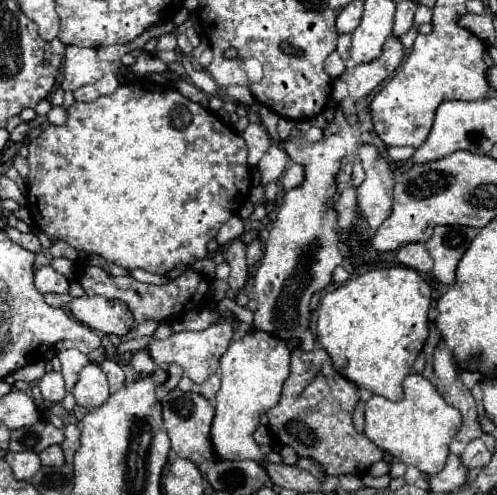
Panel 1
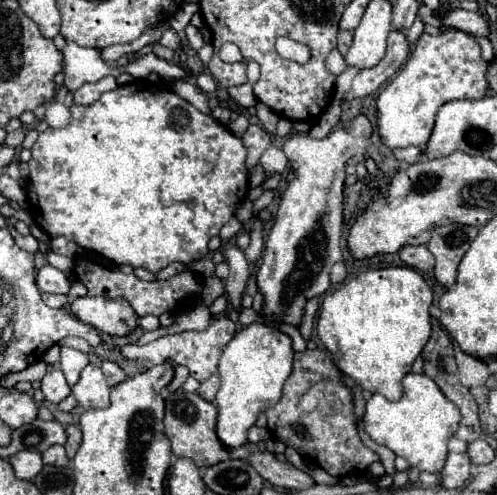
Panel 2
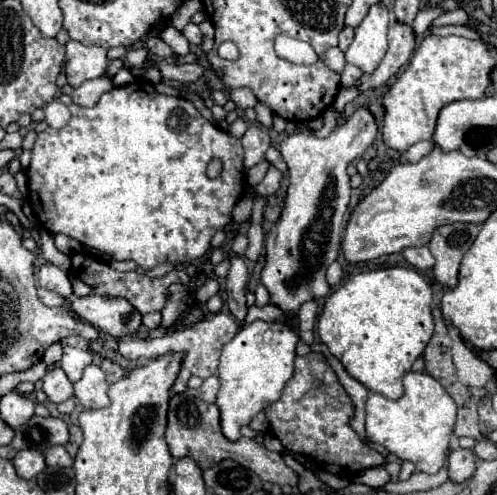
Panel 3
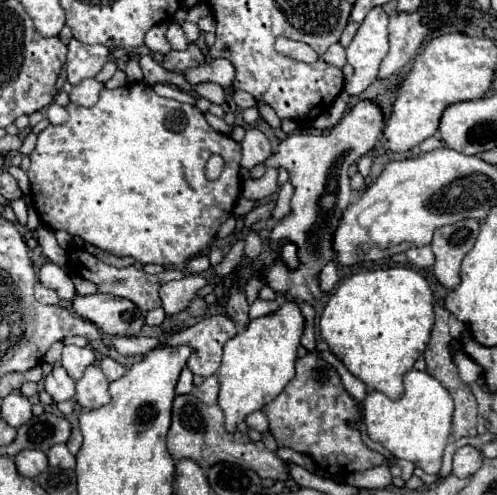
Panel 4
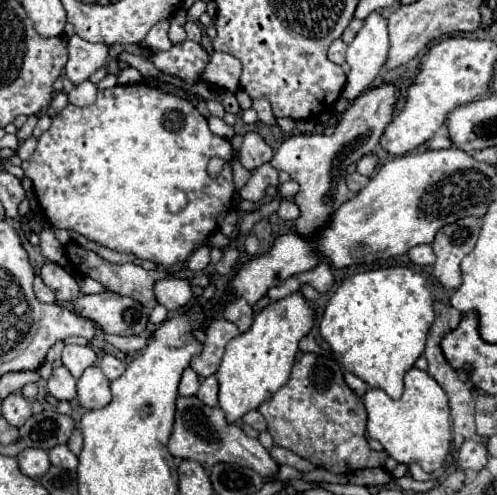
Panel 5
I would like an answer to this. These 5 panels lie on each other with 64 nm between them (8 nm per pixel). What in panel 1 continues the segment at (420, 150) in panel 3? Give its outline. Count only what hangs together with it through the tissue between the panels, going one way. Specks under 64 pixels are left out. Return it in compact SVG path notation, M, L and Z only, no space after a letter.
M404 146L404 148L390 148L388 150L388 154L390 154L390 158L394 160L394 162L398 162L398 164L404 164L404 162L408 162L412 156L414 156L414 148L410 148L410 146Z

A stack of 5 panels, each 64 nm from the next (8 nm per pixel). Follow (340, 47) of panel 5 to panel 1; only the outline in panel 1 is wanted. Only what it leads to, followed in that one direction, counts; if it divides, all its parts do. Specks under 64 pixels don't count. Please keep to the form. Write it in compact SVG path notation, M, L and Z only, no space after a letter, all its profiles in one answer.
M332 52L332 54L326 58L324 68L326 68L326 72L328 72L332 78L338 78L340 74L344 74L344 72L346 72L344 60L340 58L340 54L338 54L338 52Z

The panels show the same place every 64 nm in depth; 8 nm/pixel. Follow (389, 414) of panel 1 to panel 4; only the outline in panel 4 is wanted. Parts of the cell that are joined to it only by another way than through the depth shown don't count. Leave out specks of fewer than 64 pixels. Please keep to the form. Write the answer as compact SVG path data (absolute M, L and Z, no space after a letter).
M410 370L404 376L406 392L400 400L390 400L386 394L370 390L364 398L366 432L374 442L380 442L394 458L410 460L428 474L436 474L442 466L442 454L452 430L452 396L428 372Z

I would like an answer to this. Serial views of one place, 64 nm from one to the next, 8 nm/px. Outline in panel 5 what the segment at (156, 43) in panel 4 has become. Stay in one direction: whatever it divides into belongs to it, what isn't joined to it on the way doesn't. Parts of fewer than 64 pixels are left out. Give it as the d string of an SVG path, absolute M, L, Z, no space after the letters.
M168 20L156 22L156 24L152 26L152 30L148 32L148 36L146 36L144 42L146 42L152 50L168 50L168 48L172 46L172 42L170 42L170 38L168 38L168 28L170 28Z

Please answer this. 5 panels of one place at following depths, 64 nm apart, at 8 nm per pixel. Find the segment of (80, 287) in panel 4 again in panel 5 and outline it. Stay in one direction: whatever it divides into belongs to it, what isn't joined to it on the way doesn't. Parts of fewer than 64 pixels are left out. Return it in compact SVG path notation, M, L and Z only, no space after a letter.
M77 274L76 280L78 284L80 284L80 288L82 288L82 294L98 294L98 292L106 292L106 286L102 286L98 280L94 280L94 278L85 278L79 277Z

